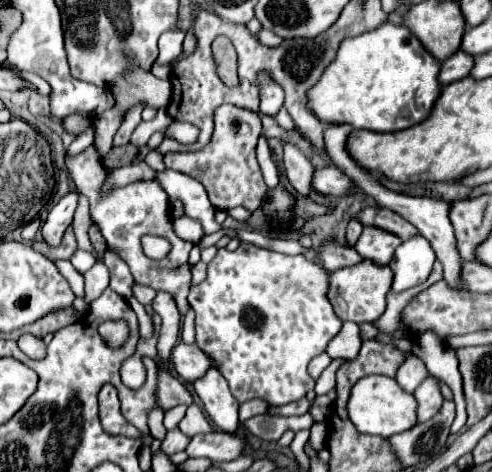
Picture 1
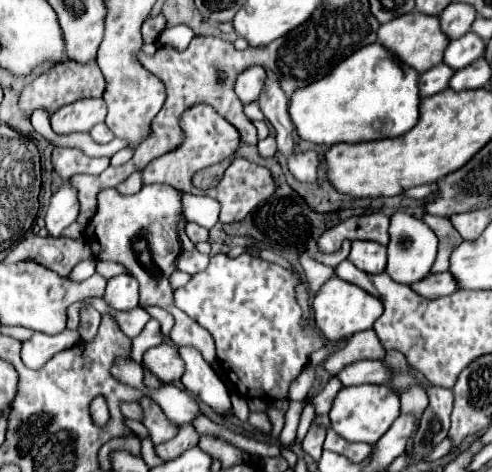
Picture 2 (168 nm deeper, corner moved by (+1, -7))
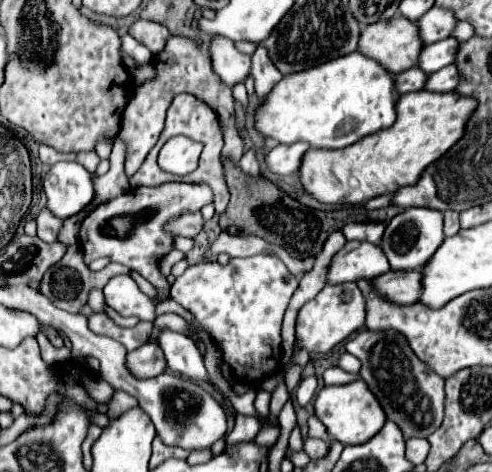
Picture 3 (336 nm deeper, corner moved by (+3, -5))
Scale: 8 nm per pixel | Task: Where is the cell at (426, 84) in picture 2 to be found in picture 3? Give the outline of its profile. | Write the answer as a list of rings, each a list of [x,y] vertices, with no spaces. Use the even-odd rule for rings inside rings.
[[[413,67],[413,69],[407,69],[399,75],[395,75],[395,83],[397,83],[397,89],[399,93],[411,93],[411,91],[421,91],[427,83],[427,73],[419,67]]]

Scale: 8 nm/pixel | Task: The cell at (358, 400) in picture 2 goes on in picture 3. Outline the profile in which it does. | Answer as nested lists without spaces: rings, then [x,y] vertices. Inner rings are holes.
[[[363,379],[339,387],[323,387],[315,399],[315,413],[327,427],[329,435],[343,445],[359,445],[381,431],[387,415]]]

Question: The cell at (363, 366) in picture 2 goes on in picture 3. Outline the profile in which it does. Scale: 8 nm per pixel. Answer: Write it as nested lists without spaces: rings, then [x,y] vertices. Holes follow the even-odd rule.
[[[343,353],[343,355],[339,357],[339,367],[345,369],[347,373],[359,375],[359,371],[361,371],[361,361],[359,361],[355,355],[351,355],[351,353]]]

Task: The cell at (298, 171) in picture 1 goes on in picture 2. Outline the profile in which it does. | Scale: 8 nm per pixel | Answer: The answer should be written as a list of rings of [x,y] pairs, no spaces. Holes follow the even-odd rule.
[[[265,67],[265,73],[267,73],[267,79],[265,79],[265,87],[259,95],[259,105],[261,105],[265,119],[275,127],[275,139],[277,139],[279,151],[285,157],[289,157],[293,153],[293,147],[295,147],[295,143],[291,139],[293,123],[291,123],[289,113],[287,113],[289,99],[281,91],[279,81],[273,75],[273,71],[267,71],[267,67]]]

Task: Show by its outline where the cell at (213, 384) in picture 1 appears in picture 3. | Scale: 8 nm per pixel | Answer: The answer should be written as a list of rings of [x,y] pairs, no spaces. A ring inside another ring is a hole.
[[[161,331],[159,333],[159,347],[165,353],[167,367],[183,375],[195,383],[209,383],[209,375],[203,363],[203,357],[195,345],[195,341],[183,333]]]

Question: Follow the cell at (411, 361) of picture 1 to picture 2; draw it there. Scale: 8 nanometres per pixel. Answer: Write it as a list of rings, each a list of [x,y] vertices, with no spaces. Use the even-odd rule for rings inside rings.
[[[411,387],[411,391],[401,393],[401,413],[409,413],[409,415],[421,417],[425,407],[427,407],[427,395],[425,395],[423,389]]]

